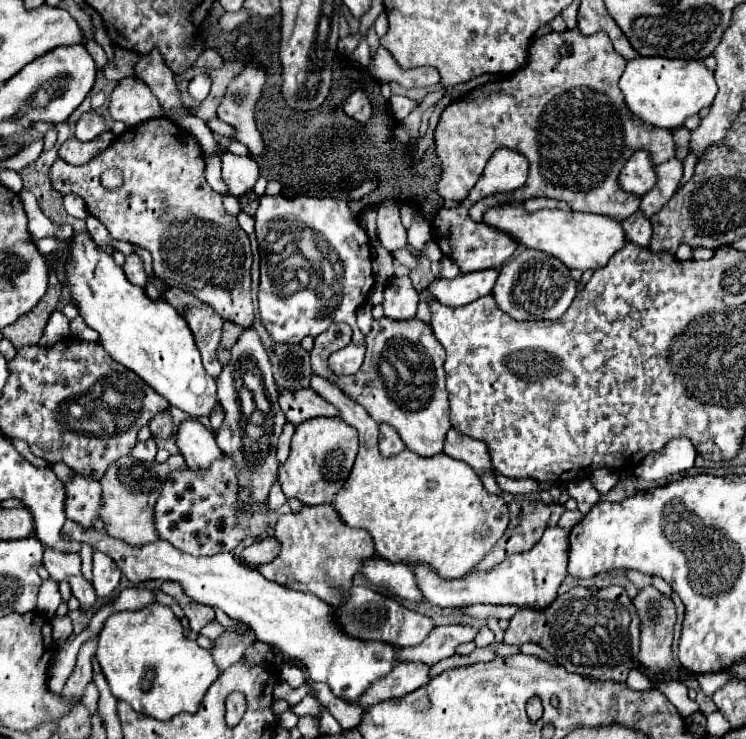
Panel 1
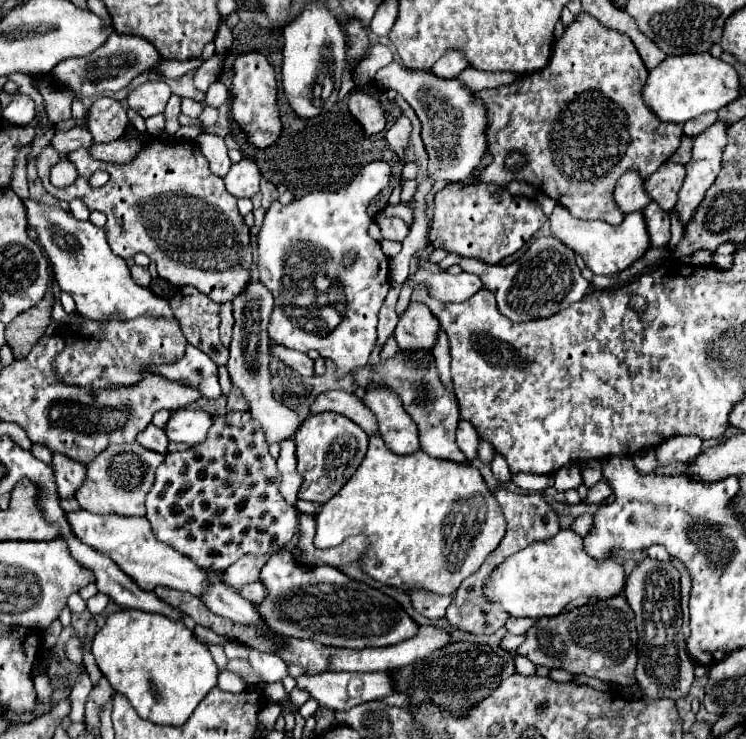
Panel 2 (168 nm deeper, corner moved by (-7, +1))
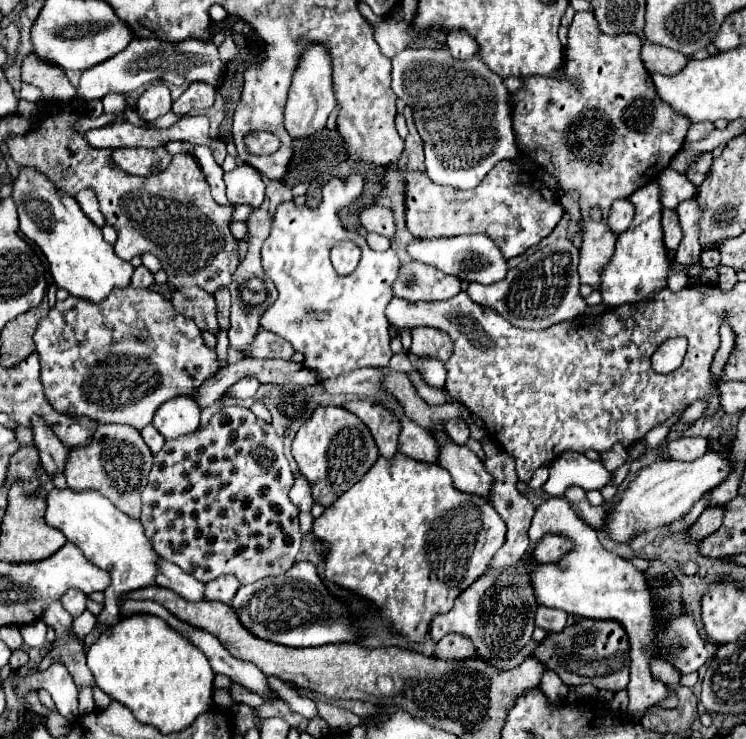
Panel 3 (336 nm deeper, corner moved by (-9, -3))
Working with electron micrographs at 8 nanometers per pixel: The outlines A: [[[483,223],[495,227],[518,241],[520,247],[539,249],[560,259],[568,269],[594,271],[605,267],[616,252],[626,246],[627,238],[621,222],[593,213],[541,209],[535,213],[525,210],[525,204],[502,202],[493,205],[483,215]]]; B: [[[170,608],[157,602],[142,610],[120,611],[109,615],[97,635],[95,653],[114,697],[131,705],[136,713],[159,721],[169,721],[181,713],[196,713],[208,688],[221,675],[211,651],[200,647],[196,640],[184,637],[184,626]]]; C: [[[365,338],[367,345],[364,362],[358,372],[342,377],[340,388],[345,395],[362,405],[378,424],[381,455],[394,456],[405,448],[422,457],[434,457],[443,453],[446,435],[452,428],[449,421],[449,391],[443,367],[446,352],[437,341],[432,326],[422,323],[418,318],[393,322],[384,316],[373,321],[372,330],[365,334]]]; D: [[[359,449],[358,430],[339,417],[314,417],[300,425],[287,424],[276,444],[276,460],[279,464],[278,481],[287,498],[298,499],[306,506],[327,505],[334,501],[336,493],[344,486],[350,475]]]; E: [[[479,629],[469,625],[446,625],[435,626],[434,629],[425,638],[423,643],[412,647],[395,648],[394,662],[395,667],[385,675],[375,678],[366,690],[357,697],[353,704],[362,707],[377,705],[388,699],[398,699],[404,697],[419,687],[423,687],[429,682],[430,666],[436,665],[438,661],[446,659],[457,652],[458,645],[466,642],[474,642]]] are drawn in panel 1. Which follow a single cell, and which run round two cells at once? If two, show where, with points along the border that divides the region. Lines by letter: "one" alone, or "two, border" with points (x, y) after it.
A: one
B: one
C: two, border (378, 424), (385, 422), (391, 425), (406, 447)
D: two, border (295, 426), (290, 440), (289, 453), (286, 460), (279, 466)
E: two, border (395, 664), (404, 661), (420, 661), (429, 667)

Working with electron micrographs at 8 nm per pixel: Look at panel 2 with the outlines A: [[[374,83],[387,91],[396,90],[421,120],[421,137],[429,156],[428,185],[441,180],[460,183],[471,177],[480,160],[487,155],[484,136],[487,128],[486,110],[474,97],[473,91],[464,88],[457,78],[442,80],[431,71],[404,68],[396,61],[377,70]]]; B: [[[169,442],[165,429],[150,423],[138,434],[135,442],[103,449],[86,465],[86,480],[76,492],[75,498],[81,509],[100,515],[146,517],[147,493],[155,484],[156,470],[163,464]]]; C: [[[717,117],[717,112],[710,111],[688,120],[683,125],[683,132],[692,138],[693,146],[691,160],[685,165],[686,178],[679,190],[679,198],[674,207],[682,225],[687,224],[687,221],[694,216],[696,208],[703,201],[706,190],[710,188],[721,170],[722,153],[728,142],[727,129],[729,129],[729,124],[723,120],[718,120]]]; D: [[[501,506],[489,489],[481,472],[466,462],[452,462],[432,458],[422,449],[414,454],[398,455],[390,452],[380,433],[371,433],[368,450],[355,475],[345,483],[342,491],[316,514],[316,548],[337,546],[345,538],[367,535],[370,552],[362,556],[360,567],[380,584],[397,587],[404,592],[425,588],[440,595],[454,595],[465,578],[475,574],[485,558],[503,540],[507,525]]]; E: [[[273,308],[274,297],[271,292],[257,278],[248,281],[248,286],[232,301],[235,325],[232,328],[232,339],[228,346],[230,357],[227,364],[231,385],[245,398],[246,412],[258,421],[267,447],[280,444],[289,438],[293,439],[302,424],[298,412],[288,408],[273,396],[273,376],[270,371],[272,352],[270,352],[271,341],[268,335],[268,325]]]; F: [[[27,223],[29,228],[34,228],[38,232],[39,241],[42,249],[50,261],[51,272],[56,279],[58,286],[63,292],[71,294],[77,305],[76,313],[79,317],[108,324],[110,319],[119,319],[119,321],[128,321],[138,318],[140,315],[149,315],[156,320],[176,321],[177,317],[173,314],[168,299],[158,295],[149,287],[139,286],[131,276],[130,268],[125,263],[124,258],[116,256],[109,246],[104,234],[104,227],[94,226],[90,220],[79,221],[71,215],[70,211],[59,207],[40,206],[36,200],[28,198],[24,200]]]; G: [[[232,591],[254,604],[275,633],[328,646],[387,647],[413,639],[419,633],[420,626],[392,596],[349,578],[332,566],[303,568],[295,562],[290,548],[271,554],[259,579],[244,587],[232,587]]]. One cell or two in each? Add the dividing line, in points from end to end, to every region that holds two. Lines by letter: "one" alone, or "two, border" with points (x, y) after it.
A: one
B: two, border (135, 441), (149, 449), (163, 455)
C: two, border (717, 120), (704, 130), (692, 139)
D: one
E: one
F: one
G: two, border (259, 578), (267, 592), (262, 602), (255, 606)

